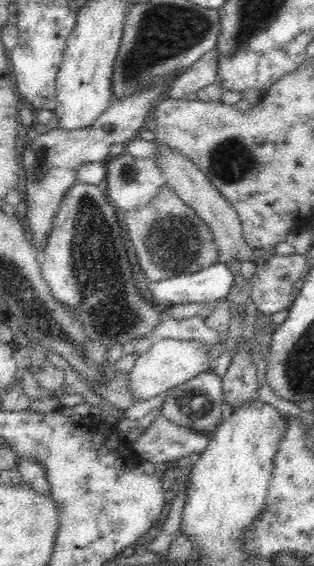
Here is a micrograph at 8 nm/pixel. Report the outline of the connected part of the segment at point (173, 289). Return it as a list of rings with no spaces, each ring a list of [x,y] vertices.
[[[215,263],[193,274],[150,282],[148,294],[153,302],[170,306],[188,302],[216,302],[232,290],[234,275],[225,263]]]

